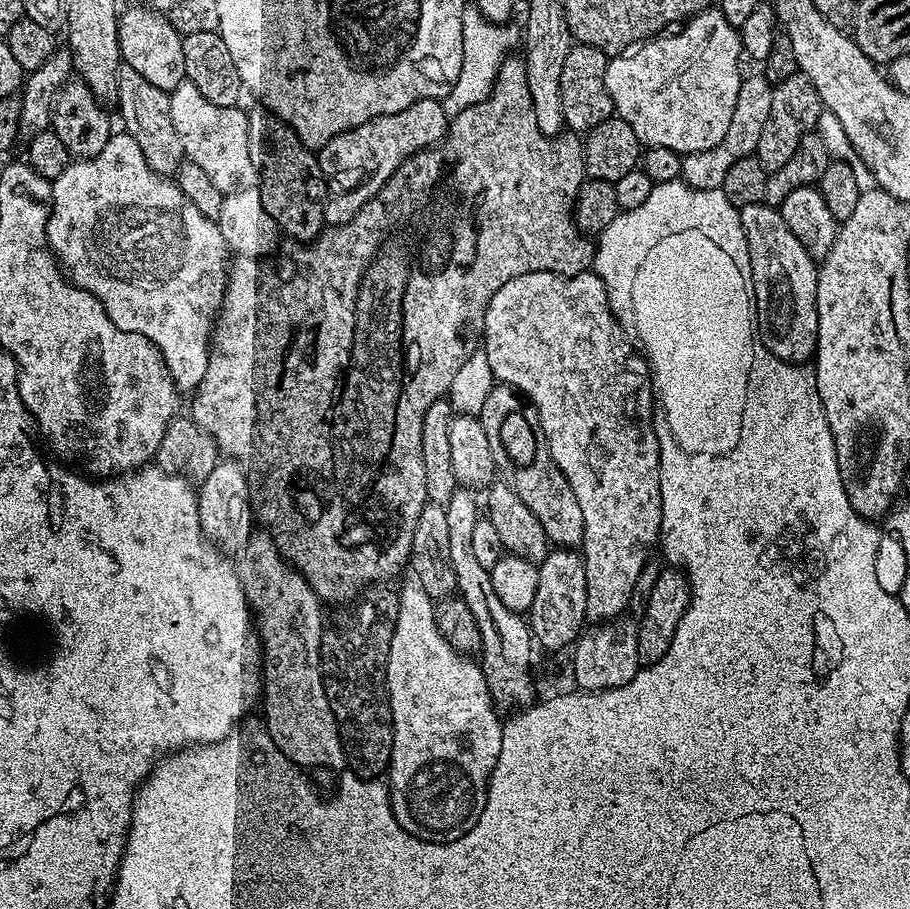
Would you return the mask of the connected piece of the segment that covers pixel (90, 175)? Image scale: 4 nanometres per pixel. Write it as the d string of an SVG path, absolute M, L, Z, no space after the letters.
M113 134L102 146L102 150L96 156L73 159L58 174L56 180L51 181L52 195L50 197L50 207L48 213L48 247L52 249L53 256L56 257L61 269L66 273L69 280L78 288L85 288L90 294L94 294L102 302L106 314L116 326L124 332L142 334L151 344L162 354L166 362L168 372L172 376L172 381L176 383L177 389L195 390L202 382L202 374L206 374L206 362L208 361L208 349L212 339L212 329L216 322L216 317L220 315L220 304L224 300L224 291L228 285L228 270L230 267L230 249L226 238L222 238L222 230L219 223L208 220L206 214L200 213L198 206L186 198L186 194L176 184L175 179L167 176L160 176L146 162L146 157L142 155L142 150L138 150L138 142L126 134Z

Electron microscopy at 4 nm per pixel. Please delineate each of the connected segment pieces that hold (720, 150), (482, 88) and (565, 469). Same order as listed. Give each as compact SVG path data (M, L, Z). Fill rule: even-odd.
M763 74L745 75L738 86L738 102L734 102L734 118L730 118L730 130L726 130L726 138L718 142L710 150L687 153L682 159L680 175L685 184L698 190L714 190L723 188L726 173L730 166L738 162L738 158L746 158L755 153L758 138L762 138L762 126L766 126L766 118L770 118L770 98L773 81Z
M475 6L465 7L462 14L462 50L464 51L462 74L458 74L458 82L454 82L450 94L442 97L444 112L449 118L466 110L466 106L474 106L488 97L505 56L515 49L512 48L515 44L517 47L521 36L522 28L519 23L495 24L494 21L484 17Z
M595 271L580 272L576 276L559 276L553 272L531 272L518 278L510 278L502 290L490 298L490 306L484 319L484 335L482 350L490 362L493 377L499 383L509 384L519 390L520 395L536 408L544 437L548 443L550 454L562 470L566 482L570 482L570 490L574 490L574 498L578 498L578 506L582 506L582 522L584 523L584 542L582 555L586 566L586 610L587 619L592 622L615 620L621 615L624 607L631 605L631 592L641 573L644 563L653 555L660 539L660 523L662 522L662 494L660 493L660 451L654 423L654 393L652 390L652 373L648 370L648 362L638 351L637 345L630 339L629 333L616 321L615 314L608 305L606 286Z

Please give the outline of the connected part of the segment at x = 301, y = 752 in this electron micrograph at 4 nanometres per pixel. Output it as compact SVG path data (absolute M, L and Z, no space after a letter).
M267 530L253 531L238 554L236 573L254 613L254 628L262 645L263 723L270 738L286 758L305 770L338 767L344 760L344 750L324 689L320 639L326 619L320 613L322 601L303 574L285 560Z

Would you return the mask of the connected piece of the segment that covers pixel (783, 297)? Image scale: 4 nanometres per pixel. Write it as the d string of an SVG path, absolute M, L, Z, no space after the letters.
M751 204L740 209L742 230L750 250L752 298L756 301L756 331L759 343L785 364L803 364L816 355L818 338L818 306L816 305L817 261L806 254L802 242L790 234L790 226L782 222L779 208Z

